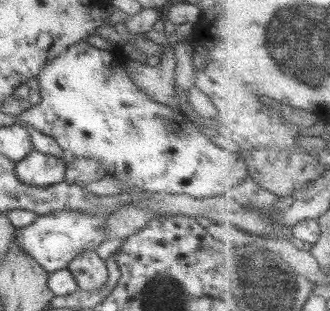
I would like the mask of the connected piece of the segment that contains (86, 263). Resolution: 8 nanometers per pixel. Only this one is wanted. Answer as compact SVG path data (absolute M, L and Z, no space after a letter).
M90 249L90 251L73 259L67 268L74 275L79 288L86 292L102 289L108 280L105 261L98 256L94 249Z

